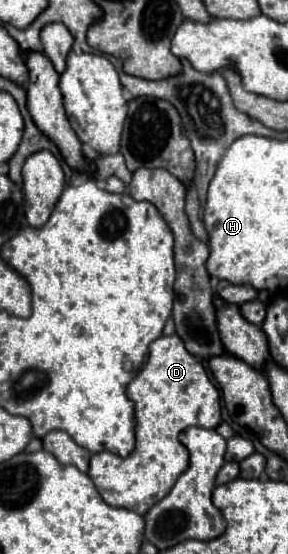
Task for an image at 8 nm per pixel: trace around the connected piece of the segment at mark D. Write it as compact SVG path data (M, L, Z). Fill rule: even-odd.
M177 335L159 337L149 345L149 357L147 363L141 367L141 371L135 375L135 379L127 385L127 397L135 403L135 449L129 457L119 457L107 451L91 455L89 463L89 477L95 483L99 495L105 503L111 507L123 507L129 511L135 511L139 515L145 515L157 501L161 501L171 487L175 485L177 477L187 469L189 465L189 453L179 441L179 433L191 425L215 429L221 423L221 405L219 405L219 391L211 383L203 363L189 355L185 351L185 345Z

